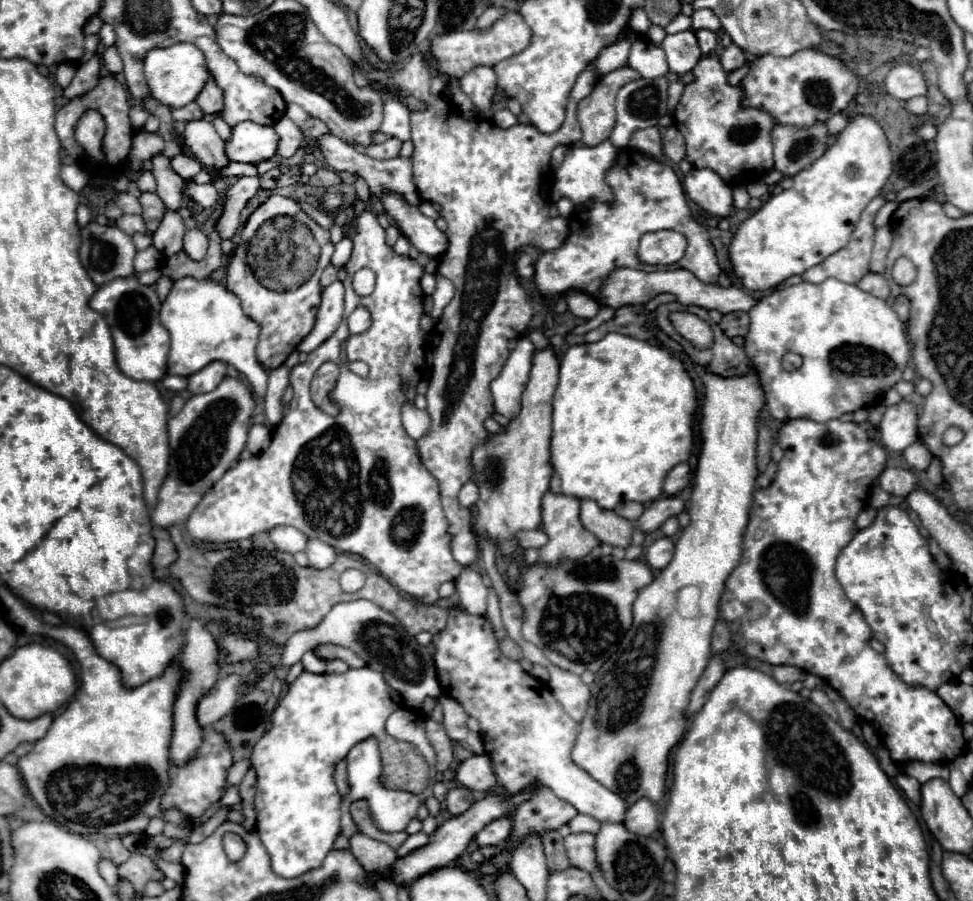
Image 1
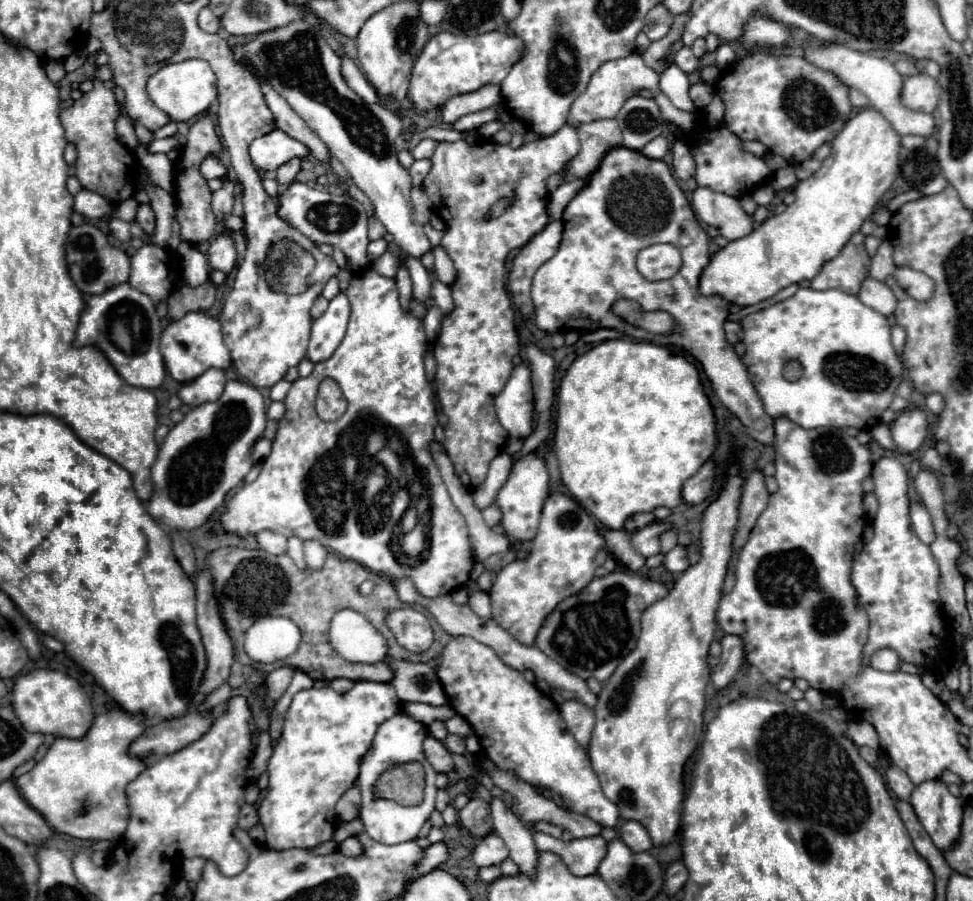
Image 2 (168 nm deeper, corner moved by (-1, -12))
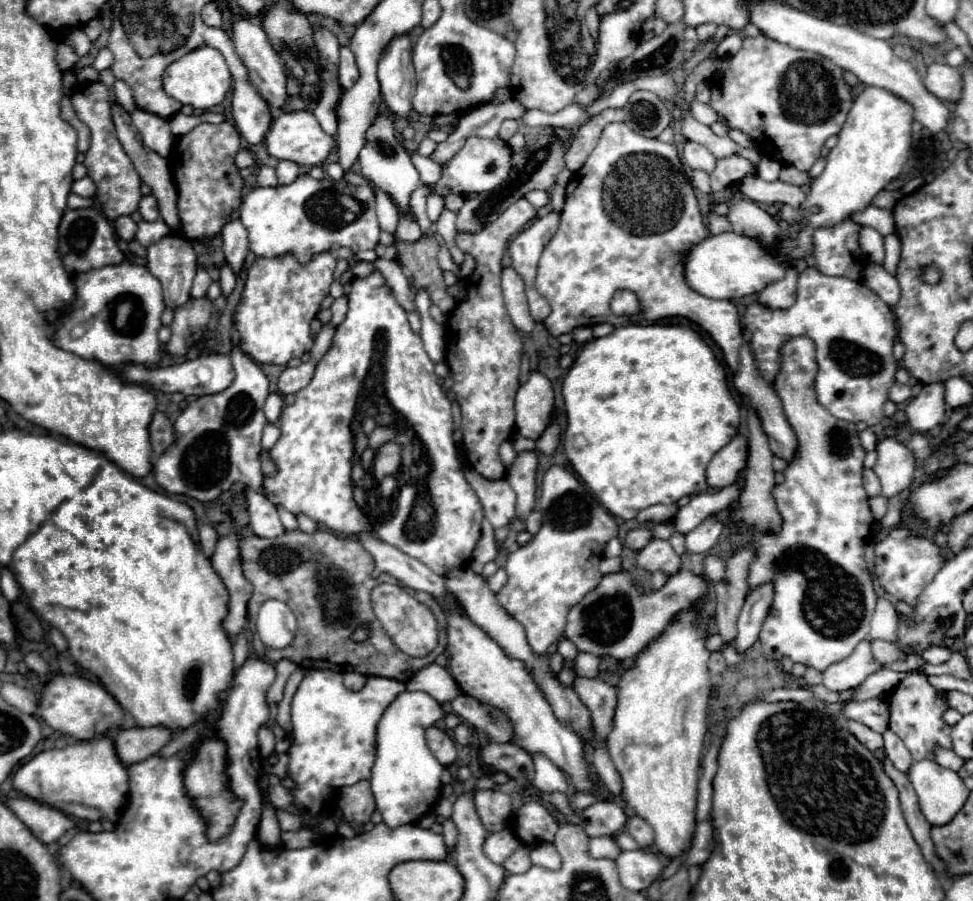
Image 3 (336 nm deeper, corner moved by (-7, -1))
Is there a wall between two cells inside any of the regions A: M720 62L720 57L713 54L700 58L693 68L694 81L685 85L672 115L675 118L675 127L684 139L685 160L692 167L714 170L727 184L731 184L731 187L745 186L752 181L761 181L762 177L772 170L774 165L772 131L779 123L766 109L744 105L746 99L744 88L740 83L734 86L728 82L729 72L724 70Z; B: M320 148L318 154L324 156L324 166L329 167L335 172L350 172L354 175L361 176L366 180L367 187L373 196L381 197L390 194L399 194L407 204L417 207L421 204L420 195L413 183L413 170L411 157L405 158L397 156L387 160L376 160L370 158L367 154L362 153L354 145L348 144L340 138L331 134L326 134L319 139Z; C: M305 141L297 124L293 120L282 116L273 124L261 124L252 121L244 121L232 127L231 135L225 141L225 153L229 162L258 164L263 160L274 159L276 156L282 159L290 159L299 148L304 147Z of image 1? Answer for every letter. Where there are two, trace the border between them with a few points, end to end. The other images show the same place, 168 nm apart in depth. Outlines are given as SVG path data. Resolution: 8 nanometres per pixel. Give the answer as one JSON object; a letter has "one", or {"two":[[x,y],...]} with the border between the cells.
{"A":"one","B":"one","C":{"two":[[272,124],[278,138],[277,155]]}}

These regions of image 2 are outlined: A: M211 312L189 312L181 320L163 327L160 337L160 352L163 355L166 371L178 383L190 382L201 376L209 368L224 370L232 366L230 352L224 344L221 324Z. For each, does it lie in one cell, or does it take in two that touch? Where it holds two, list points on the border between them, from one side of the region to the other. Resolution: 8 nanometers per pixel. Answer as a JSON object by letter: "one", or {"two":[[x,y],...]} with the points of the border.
{"A":"one"}

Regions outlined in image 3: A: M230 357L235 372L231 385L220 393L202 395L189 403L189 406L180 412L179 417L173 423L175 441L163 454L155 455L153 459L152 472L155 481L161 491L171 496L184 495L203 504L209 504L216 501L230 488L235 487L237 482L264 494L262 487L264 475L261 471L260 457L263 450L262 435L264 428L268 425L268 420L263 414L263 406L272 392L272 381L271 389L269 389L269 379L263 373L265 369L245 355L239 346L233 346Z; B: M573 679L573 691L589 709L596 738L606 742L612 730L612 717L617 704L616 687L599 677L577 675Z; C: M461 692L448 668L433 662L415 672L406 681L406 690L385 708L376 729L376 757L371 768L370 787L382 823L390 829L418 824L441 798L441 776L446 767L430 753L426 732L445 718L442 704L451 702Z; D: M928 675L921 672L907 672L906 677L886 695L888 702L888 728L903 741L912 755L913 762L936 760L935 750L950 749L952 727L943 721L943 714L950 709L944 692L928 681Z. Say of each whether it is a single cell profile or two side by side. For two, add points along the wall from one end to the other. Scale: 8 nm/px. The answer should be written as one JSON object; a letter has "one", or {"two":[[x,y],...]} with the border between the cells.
{"A":"one","B":"one","C":{"two":[[406,690],[426,692],[441,704]]},"D":"one"}

